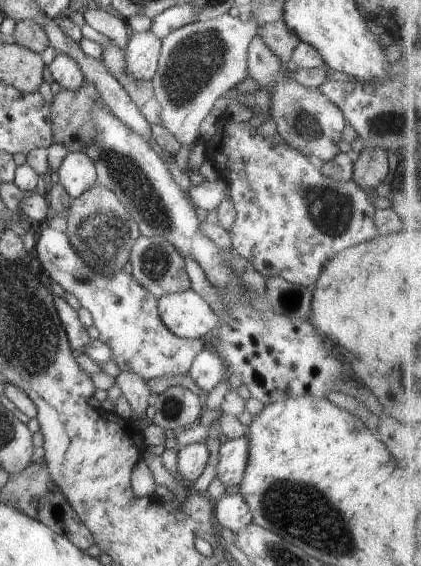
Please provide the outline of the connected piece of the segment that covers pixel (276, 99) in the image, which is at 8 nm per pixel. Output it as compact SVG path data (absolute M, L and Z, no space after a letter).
M260 35L253 37L247 51L247 76L253 79L259 89L269 89L271 97L271 118L277 127L278 137L292 149L305 156L320 157L324 162L338 155L342 131L346 120L342 110L328 99L320 88L307 88L290 77L290 66L286 69L281 59L272 51Z

